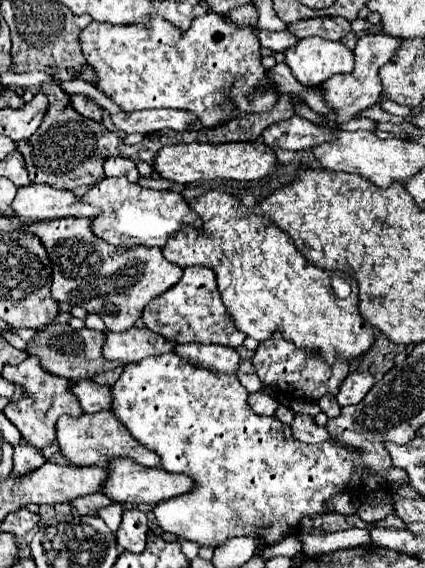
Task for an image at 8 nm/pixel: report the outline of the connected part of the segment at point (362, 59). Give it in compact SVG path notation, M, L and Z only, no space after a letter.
M384 33L378 35L362 35L356 41L354 47L354 69L352 73L344 73L344 75L332 75L332 79L328 79L328 83L324 83L324 99L326 103L334 109L332 115L328 115L326 119L330 121L350 121L358 111L372 107L378 103L380 93L382 93L382 83L378 77L378 71L384 63L388 63L392 59L392 55L402 47L402 39L396 37L388 37Z

